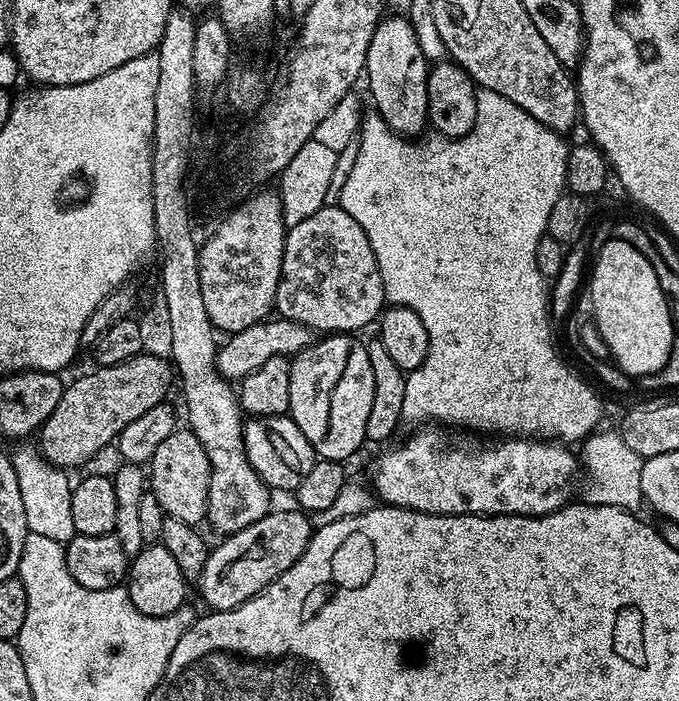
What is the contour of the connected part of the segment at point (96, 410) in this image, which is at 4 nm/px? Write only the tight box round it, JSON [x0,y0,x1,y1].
[38,354,174,470]

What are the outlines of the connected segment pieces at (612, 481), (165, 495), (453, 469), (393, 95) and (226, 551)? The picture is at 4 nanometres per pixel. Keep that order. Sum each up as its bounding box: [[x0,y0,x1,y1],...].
[[582,430,645,512],[150,430,210,526],[372,427,578,516],[364,15,430,138],[198,511,314,612]]

